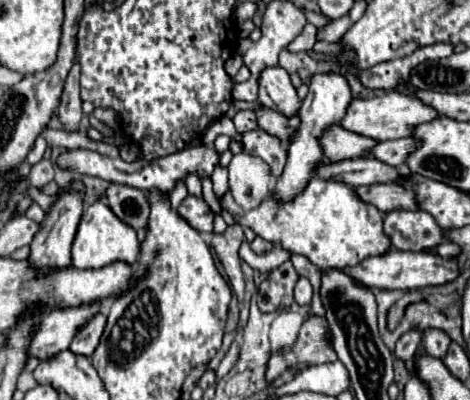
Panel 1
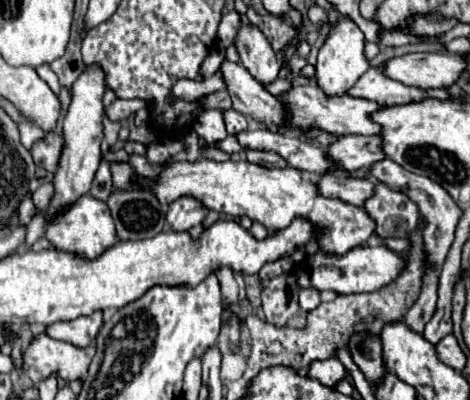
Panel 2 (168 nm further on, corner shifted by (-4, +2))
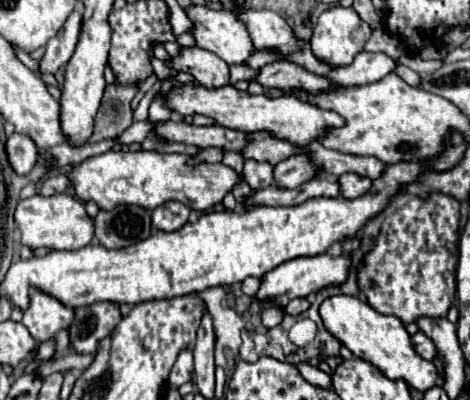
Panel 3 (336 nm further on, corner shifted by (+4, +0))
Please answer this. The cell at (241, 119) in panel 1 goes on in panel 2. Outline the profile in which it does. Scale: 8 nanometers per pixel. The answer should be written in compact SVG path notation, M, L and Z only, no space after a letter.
M226 109L226 111L222 111L222 115L224 115L226 131L228 131L230 135L240 133L240 131L244 131L244 129L248 127L246 117L244 117L244 115L240 115L240 113L238 113L238 111L234 111L234 109Z

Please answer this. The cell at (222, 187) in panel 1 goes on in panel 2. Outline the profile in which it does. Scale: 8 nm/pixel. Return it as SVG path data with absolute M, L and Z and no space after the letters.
M214 109L214 111L202 111L196 121L194 121L194 131L206 139L206 143L214 143L214 141L222 141L228 133L222 121L222 111Z

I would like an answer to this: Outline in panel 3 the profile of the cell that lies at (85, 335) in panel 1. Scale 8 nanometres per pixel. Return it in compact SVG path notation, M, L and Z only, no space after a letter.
M32 293L32 309L24 313L22 323L38 343L44 343L56 337L62 329L70 331L70 327L74 325L74 317L76 313L66 305L60 305L60 301L56 301L54 297Z

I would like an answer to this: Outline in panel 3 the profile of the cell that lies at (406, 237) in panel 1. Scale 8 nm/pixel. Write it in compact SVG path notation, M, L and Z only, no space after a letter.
M346 173L338 181L342 187L342 197L346 197L346 199L358 199L358 197L366 195L366 191L372 189L372 181L368 177L360 177L354 173Z

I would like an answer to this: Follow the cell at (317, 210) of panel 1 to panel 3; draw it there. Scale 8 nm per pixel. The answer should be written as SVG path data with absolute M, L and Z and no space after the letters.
M108 151L98 157L88 157L80 163L70 179L80 201L96 201L100 209L114 209L116 205L140 205L156 209L166 201L180 201L194 211L210 211L242 181L232 167L224 163L190 165L192 155L158 153L158 151Z

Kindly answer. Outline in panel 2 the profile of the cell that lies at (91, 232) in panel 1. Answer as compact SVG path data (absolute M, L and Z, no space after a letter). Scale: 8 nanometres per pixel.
M82 195L76 203L72 203L66 211L58 213L50 221L46 221L44 237L60 251L72 251L82 255L84 259L96 259L102 255L108 247L112 247L118 237L114 229L114 221L110 217L110 211L104 201L94 199L92 195Z

